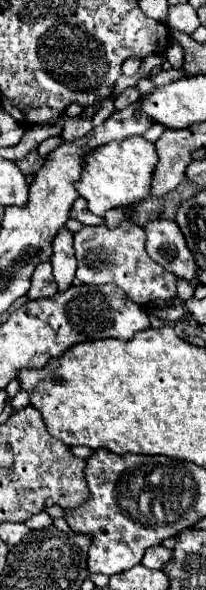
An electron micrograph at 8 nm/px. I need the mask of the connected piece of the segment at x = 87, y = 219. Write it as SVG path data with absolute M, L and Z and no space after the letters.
M76 200L74 202L74 208L72 208L72 218L78 218L82 224L86 226L96 226L96 224L104 224L104 218L102 216L96 216L88 210L86 202L84 200Z

